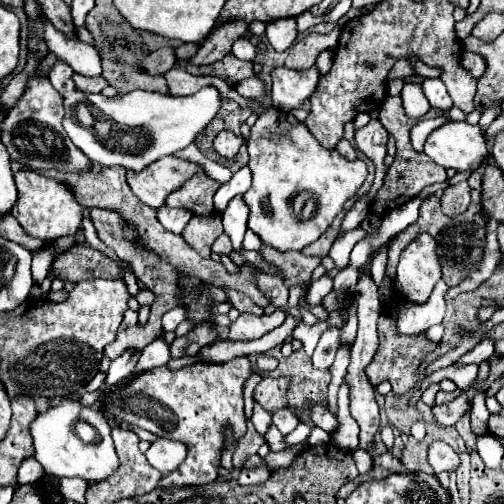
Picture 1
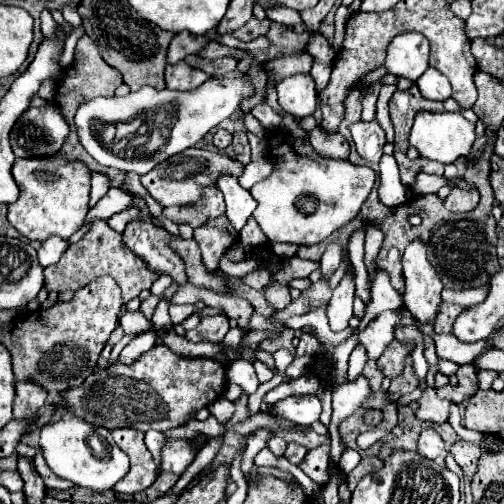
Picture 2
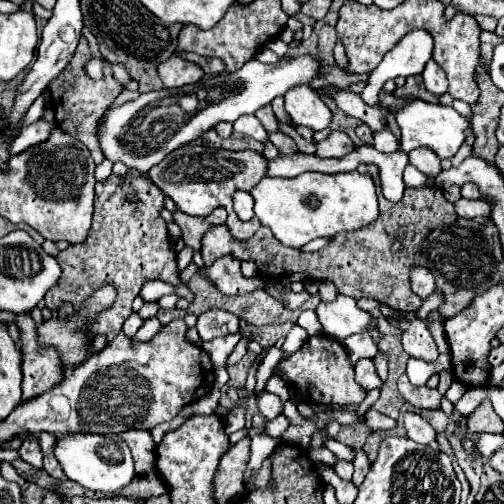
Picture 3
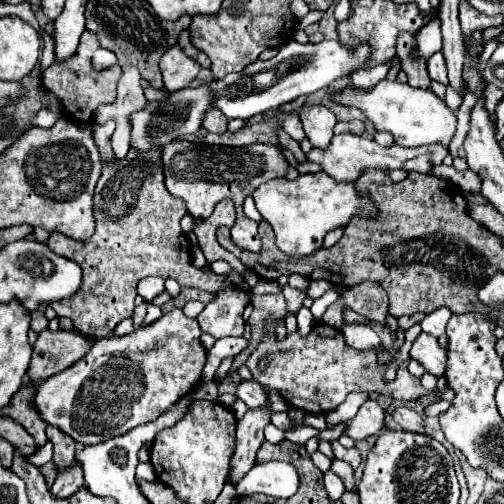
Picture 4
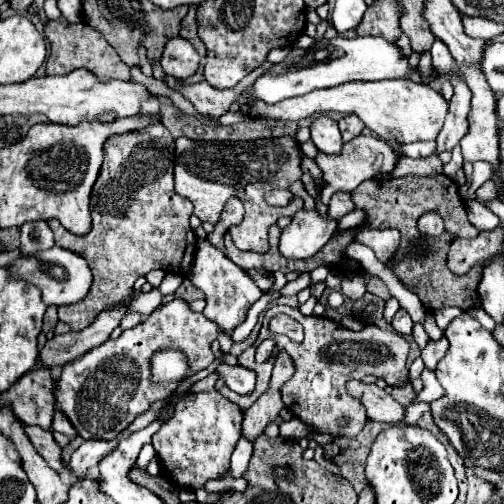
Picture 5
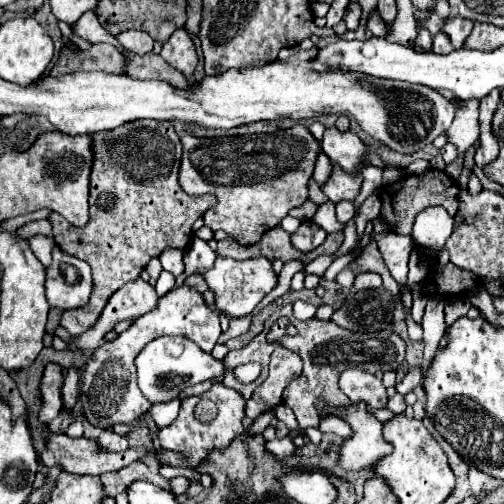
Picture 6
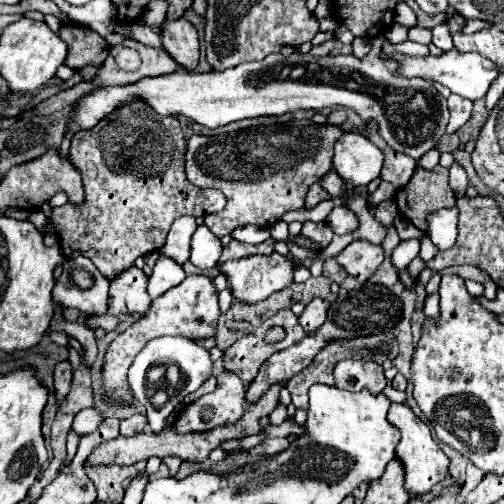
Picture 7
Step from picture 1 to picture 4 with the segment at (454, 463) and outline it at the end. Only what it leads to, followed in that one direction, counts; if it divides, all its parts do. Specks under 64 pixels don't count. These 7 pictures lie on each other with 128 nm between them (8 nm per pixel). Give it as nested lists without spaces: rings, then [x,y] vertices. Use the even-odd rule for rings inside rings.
[[[400,406],[394,410],[394,420],[402,426],[402,430],[408,430],[408,432],[416,432],[416,434],[424,434],[424,420],[418,412],[414,412],[412,408],[406,408],[406,406]]]

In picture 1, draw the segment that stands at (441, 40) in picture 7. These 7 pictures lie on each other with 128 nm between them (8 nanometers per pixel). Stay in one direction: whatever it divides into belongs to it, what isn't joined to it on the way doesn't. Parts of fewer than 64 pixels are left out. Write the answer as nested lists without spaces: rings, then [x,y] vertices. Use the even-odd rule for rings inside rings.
[[[426,78],[422,82],[422,88],[424,88],[424,94],[432,108],[438,108],[444,112],[452,108],[452,98],[448,96],[448,90],[440,78]]]

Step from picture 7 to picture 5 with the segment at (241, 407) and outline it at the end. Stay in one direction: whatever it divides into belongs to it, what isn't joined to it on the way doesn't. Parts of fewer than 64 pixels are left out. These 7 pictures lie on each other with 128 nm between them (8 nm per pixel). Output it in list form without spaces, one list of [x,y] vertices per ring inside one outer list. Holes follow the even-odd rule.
[[[218,390],[192,394],[176,404],[174,416],[152,436],[152,446],[162,464],[162,476],[182,488],[204,488],[208,480],[220,480],[230,468],[230,454],[240,440],[242,410]]]

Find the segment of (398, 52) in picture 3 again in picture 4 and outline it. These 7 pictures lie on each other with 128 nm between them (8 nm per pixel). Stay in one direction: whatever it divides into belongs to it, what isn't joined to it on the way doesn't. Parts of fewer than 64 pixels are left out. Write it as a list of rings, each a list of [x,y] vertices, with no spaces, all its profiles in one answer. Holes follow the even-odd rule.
[[[434,18],[430,20],[418,34],[416,34],[416,42],[414,42],[414,50],[412,56],[414,58],[422,58],[428,60],[432,54],[442,50],[442,34],[440,34],[440,20]],[[392,60],[382,62],[378,66],[374,66],[374,68],[364,70],[364,72],[352,72],[350,80],[352,80],[352,84],[356,88],[364,88],[364,92],[368,92],[368,88],[374,88],[380,80],[386,78],[386,74],[388,74],[390,68],[392,68]]]

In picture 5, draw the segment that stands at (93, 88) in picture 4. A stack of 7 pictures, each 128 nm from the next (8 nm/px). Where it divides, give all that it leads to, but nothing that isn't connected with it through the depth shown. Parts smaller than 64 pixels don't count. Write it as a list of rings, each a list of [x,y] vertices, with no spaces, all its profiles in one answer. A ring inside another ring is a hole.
[[[64,18],[48,20],[44,24],[44,36],[50,42],[50,56],[46,60],[46,76],[62,76],[76,68],[90,70],[98,80],[130,80],[130,68],[116,56],[116,50],[84,22],[70,24]]]

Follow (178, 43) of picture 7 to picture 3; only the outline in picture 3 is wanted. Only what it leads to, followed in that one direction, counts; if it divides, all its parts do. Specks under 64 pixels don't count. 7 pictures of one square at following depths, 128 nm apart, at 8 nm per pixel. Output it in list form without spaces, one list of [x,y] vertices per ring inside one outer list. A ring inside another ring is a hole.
[[[174,54],[166,62],[162,62],[158,66],[158,72],[164,82],[164,88],[180,88],[186,84],[196,84],[204,76],[200,66],[196,66],[188,60],[182,60],[178,54]]]

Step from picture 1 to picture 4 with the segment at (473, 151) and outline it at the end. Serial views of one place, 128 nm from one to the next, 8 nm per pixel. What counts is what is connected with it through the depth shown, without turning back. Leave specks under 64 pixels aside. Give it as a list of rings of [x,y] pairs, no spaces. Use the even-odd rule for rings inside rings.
[[[382,80],[374,86],[372,92],[348,88],[336,94],[340,104],[352,104],[360,108],[366,118],[376,126],[376,130],[388,130],[394,134],[396,144],[400,146],[422,146],[422,144],[442,144],[444,148],[450,146],[450,140],[456,132],[456,114],[440,100],[432,90],[412,88],[408,84]]]

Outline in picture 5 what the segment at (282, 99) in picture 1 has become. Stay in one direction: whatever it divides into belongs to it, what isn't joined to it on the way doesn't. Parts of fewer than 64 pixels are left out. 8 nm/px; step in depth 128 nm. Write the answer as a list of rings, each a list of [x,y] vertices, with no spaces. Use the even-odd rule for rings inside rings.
[[[318,116],[310,124],[310,138],[316,144],[316,148],[324,154],[338,154],[342,148],[342,138],[338,124],[328,116]]]

